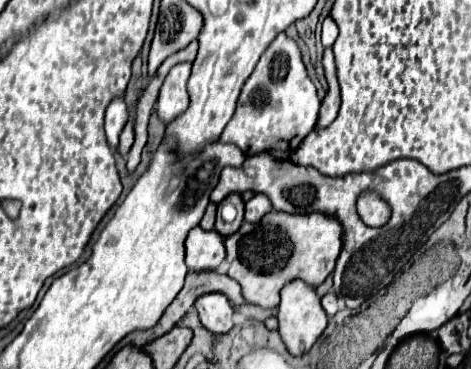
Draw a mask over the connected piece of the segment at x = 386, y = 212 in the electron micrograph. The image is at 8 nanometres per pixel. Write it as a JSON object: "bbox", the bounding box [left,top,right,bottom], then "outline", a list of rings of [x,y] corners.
{"bbox":[357,192,391,226],"outline":[[[364,192],[359,196],[357,210],[368,226],[382,226],[391,214],[390,206],[373,192]]]}

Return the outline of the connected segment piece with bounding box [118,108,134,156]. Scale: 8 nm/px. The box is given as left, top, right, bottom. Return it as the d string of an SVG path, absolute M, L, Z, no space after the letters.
M130 108L130 118L128 118L128 122L126 122L126 126L124 126L122 134L120 134L120 146L118 146L120 156L126 156L126 154L128 154L130 146L132 146L132 140L134 140L134 130L132 130L132 112L134 112L134 108Z

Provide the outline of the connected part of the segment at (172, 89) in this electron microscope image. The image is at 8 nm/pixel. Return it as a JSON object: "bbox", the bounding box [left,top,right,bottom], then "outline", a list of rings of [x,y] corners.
{"bbox":[158,62,190,124],"outline":[[[182,62],[182,64],[176,64],[162,88],[160,88],[160,98],[158,98],[158,118],[168,124],[172,122],[176,116],[180,116],[186,108],[188,108],[188,90],[186,90],[186,84],[188,84],[188,76],[190,76],[190,62]]]}

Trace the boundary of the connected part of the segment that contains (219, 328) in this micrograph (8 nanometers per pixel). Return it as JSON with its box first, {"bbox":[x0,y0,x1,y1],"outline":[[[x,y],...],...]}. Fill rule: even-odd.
{"bbox":[194,292,234,334],"outline":[[[208,292],[206,296],[200,296],[194,302],[194,308],[198,310],[200,322],[214,334],[224,334],[234,326],[232,304],[222,296],[222,292]]]}

